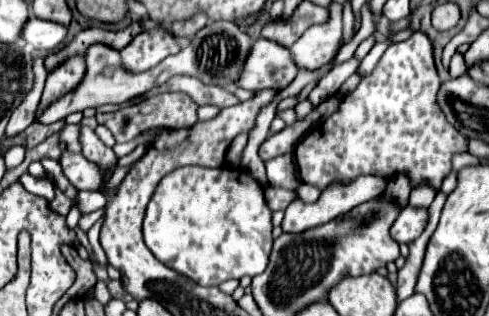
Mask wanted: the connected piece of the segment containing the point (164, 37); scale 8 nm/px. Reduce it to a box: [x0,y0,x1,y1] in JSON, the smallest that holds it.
[121,30,181,72]

